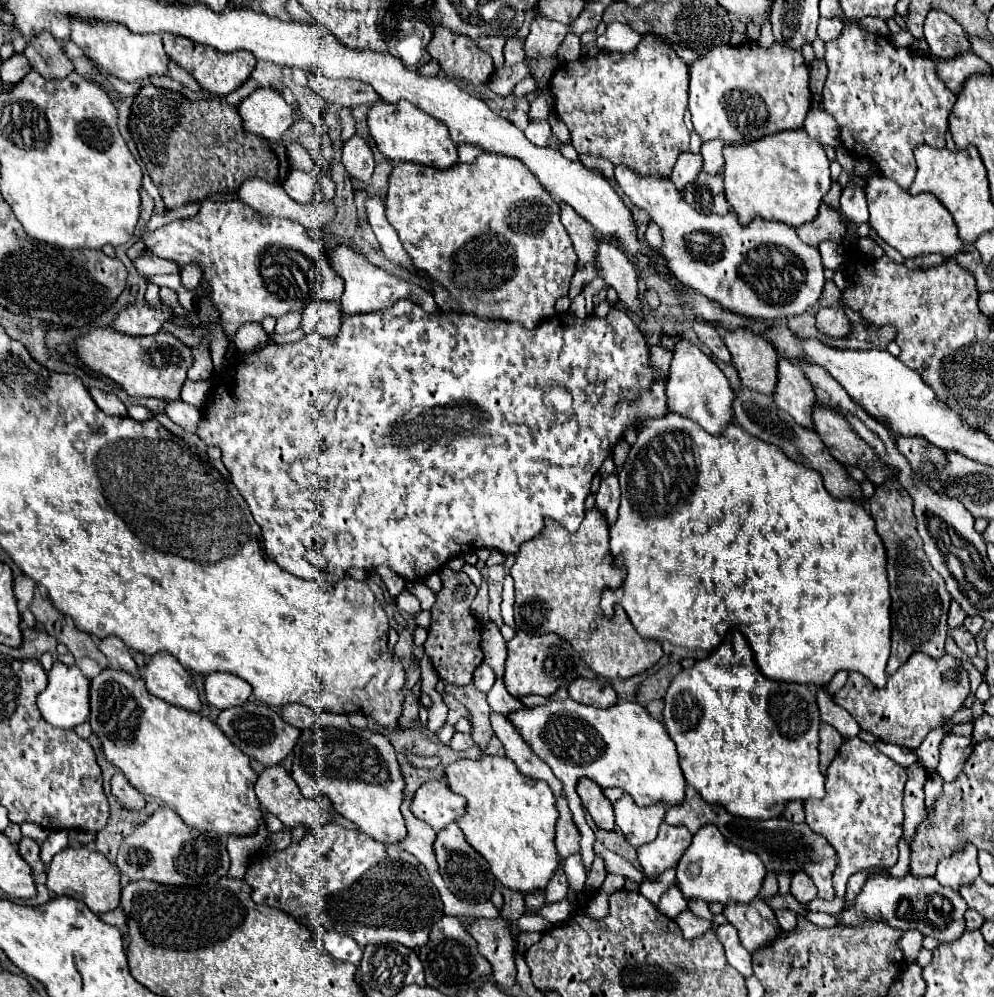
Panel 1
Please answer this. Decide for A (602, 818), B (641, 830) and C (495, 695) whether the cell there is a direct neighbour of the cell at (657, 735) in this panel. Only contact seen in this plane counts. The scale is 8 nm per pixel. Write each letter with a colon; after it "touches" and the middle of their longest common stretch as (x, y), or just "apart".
A: touches (577, 783)
B: touches (645, 806)
C: touches (517, 710)

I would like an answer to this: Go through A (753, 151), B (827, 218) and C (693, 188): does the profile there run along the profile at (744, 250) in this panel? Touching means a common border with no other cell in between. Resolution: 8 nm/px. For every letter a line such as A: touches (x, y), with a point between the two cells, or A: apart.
A: touches (760, 218)
B: touches (803, 240)
C: touches (699, 210)

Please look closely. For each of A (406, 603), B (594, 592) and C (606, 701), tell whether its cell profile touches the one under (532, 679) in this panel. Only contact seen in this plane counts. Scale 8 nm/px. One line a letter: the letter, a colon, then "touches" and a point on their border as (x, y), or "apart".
A: apart
B: touches (552, 633)
C: touches (573, 681)

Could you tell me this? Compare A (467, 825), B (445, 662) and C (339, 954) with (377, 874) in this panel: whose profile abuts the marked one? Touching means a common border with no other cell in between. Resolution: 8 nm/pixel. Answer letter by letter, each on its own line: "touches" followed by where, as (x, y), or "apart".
A: apart
B: apart
C: touches (343, 934)

